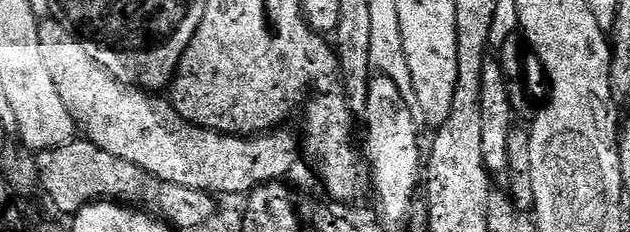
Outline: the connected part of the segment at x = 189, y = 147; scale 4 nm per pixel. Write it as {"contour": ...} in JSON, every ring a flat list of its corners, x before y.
{"contour":[[45,16,37,23,39,30,39,48,43,51,43,61,51,71,51,80,55,80,55,88,67,112,71,112,78,131,88,141,93,142,103,152,111,152,111,156,119,156,119,160,127,160,133,166,143,168,154,174,167,184,179,184,179,188,195,188,199,192,207,192,214,196,220,194,241,194,247,196,256,186,268,182,280,182,288,179,288,174,297,166,299,158,299,138,286,128,274,128,264,134,242,136,240,134,220,134,217,130,208,130,202,126,188,122,173,107,168,97,146,92,127,82,120,82,114,74,107,72,99,60,95,60,79,44,79,40,63,24,59,24,52,16]]}

